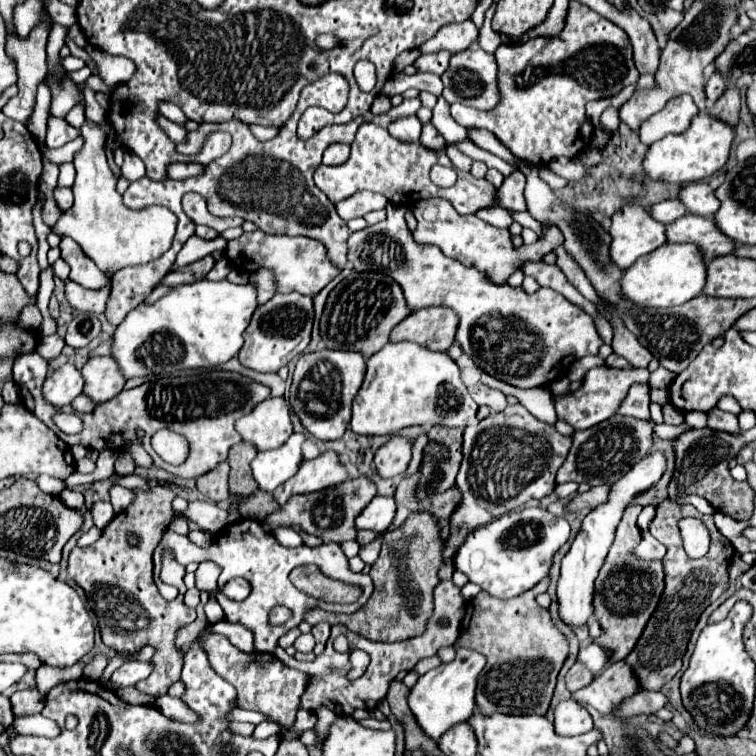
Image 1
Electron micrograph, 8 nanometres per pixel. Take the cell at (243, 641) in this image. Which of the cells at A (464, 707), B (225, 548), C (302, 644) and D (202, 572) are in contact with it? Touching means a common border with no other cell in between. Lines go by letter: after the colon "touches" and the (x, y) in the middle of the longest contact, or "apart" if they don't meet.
A: apart
B: touches (246, 627)
C: apart
D: apart

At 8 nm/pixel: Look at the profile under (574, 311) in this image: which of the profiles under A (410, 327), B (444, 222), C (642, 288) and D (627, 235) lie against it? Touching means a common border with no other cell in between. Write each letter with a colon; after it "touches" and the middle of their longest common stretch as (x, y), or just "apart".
A: touches (450, 311)
B: touches (457, 260)
C: apart
D: apart

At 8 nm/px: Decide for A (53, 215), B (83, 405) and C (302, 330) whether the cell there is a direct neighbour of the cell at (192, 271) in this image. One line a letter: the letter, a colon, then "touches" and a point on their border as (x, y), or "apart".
A: apart
B: apart
C: apart

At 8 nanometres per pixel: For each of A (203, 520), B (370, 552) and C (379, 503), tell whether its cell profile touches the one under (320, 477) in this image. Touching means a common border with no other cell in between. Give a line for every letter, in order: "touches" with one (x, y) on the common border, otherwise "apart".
A: apart
B: apart
C: apart

